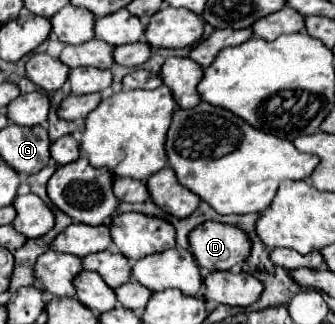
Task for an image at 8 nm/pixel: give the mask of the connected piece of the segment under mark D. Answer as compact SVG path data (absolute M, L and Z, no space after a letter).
M203 222L189 234L191 252L201 270L229 270L247 260L251 240L245 230L221 222Z

